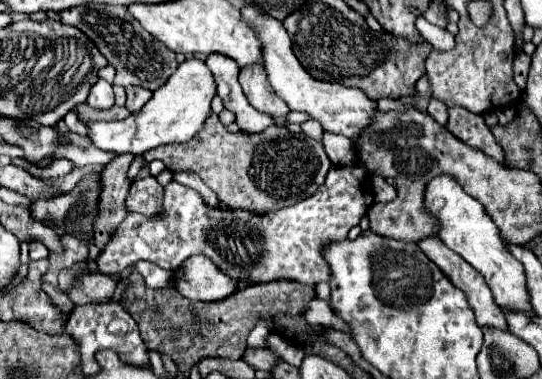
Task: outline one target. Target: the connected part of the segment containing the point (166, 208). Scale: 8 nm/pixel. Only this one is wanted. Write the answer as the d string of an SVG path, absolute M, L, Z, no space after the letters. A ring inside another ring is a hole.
M361 163L333 167L317 193L297 205L267 211L263 215L247 209L211 207L197 191L171 181L165 187L161 213L147 217L127 211L95 263L101 273L121 279L121 275L139 259L157 263L163 269L175 269L189 255L201 253L239 283L251 281L251 285L255 285L269 281L293 281L301 285L315 285L329 281L329 269L321 259L321 245L345 239L349 229L367 213L369 205L369 173ZM363 177L367 177L367 191Z

